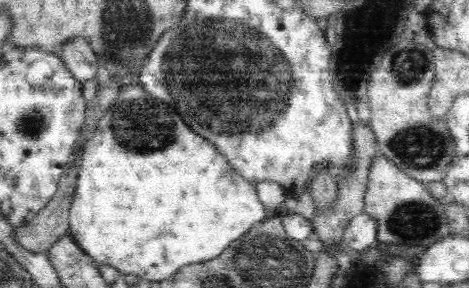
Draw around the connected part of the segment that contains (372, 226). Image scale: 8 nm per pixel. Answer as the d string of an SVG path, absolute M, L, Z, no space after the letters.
M362 212L353 218L343 235L344 246L352 251L365 251L367 248L376 247L377 223L373 217Z

